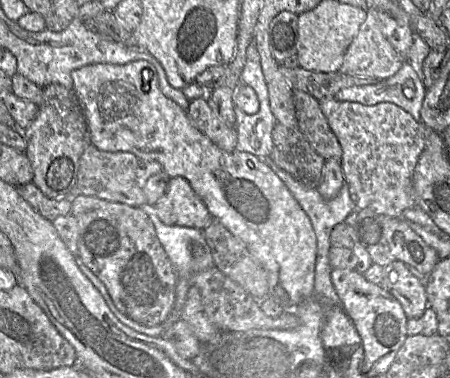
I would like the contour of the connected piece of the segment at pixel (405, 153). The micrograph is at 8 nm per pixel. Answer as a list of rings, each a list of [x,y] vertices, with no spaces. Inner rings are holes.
[[[329,98],[320,100],[319,105],[342,148],[340,164],[344,182],[357,209],[370,210],[377,215],[402,217],[404,210],[417,206],[413,173],[425,149],[427,137],[433,130],[423,122],[416,121],[408,112],[393,103],[366,106]]]

